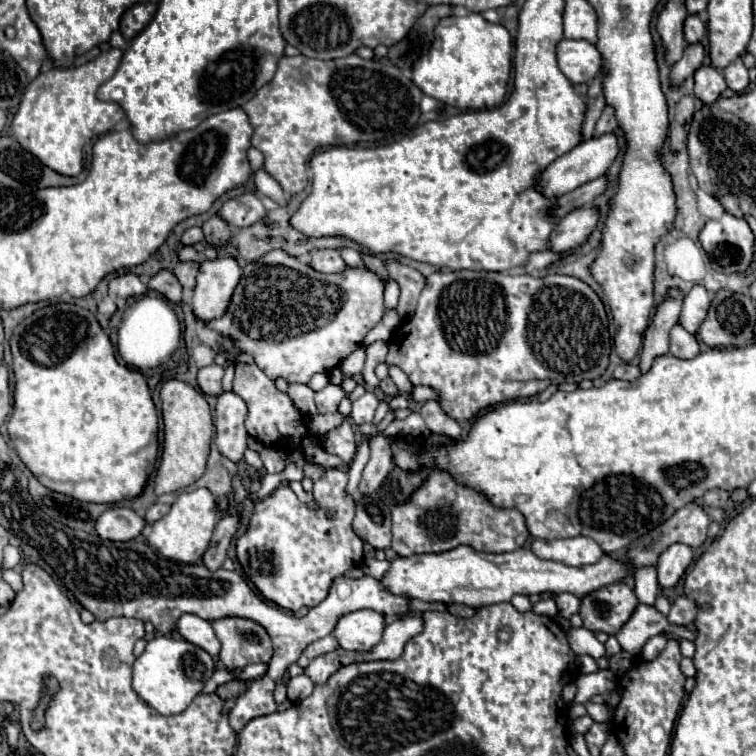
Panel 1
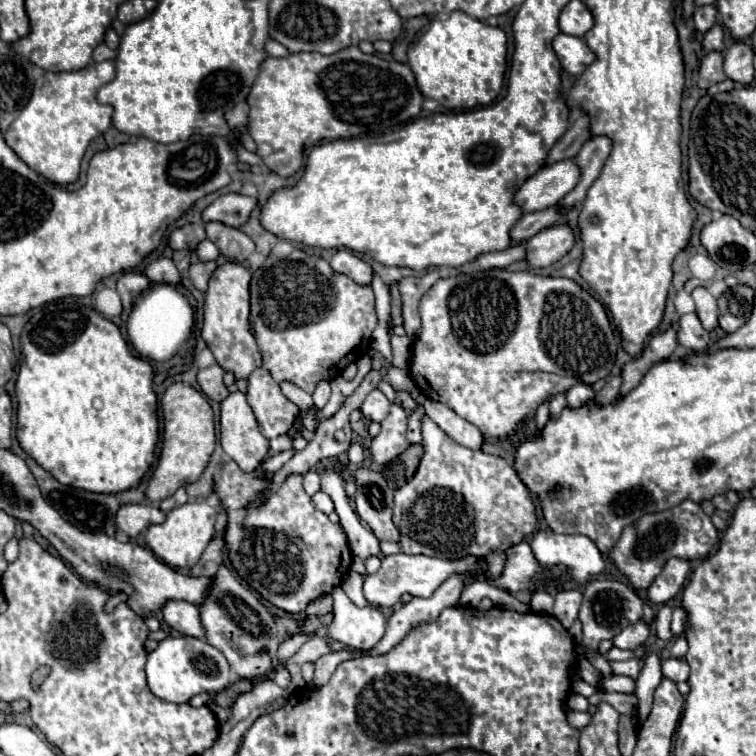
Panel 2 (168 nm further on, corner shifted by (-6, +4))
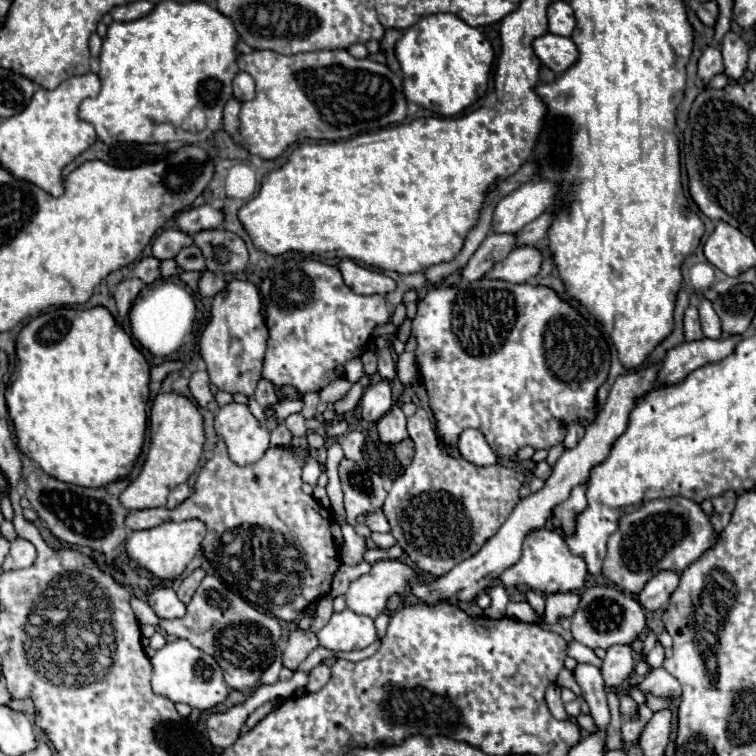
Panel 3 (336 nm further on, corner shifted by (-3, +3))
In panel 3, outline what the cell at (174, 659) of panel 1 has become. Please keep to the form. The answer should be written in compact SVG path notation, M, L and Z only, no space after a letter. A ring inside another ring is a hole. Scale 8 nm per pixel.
M173 640L165 648L157 650L151 658L153 664L153 678L151 686L157 694L167 696L173 702L183 702L199 712L205 712L219 702L223 702L229 694L229 686L223 680L223 672L213 656L197 650L187 640Z

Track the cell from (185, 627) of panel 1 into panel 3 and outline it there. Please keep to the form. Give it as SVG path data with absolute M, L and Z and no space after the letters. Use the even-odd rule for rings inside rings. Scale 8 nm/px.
M155 588L147 596L147 604L161 618L181 618L181 616L185 616L185 604L181 604L177 600L177 594L175 594L173 588Z

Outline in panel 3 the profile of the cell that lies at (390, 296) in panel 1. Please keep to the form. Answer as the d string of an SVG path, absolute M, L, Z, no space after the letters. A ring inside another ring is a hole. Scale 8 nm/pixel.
M395 404L379 422L377 422L377 430L379 430L379 438L381 442L393 444L393 442L401 442L405 440L407 434L407 418L403 414L403 410L399 408L399 404Z

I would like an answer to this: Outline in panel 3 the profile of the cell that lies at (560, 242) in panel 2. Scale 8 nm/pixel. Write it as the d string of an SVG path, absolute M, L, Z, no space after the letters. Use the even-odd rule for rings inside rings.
M515 248L507 258L497 262L485 276L495 280L507 280L509 284L521 284L537 276L543 262L543 254L535 248Z

